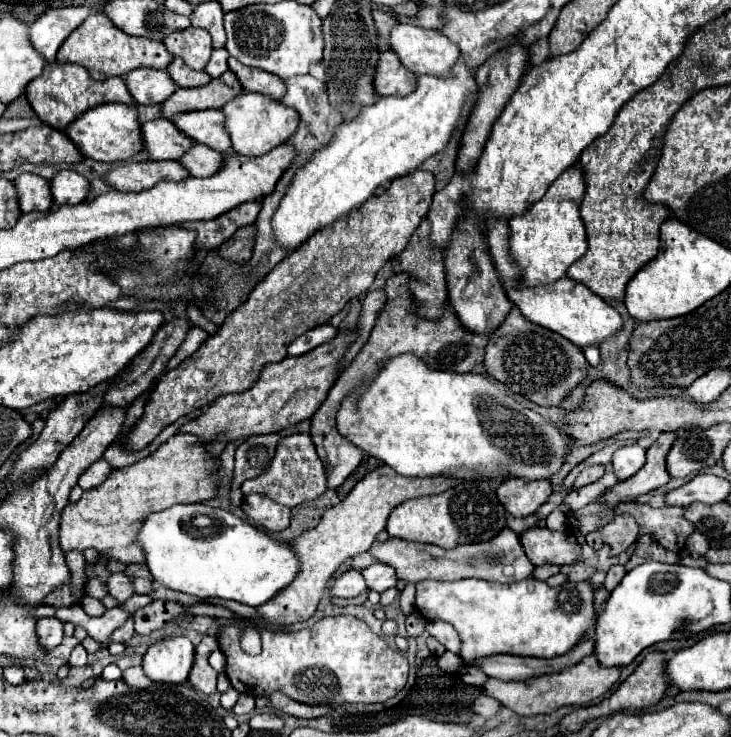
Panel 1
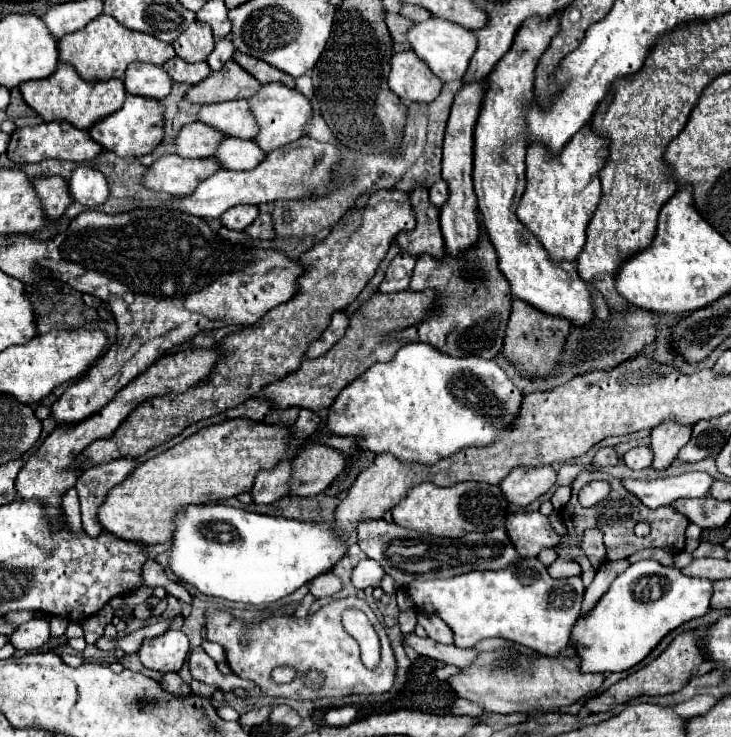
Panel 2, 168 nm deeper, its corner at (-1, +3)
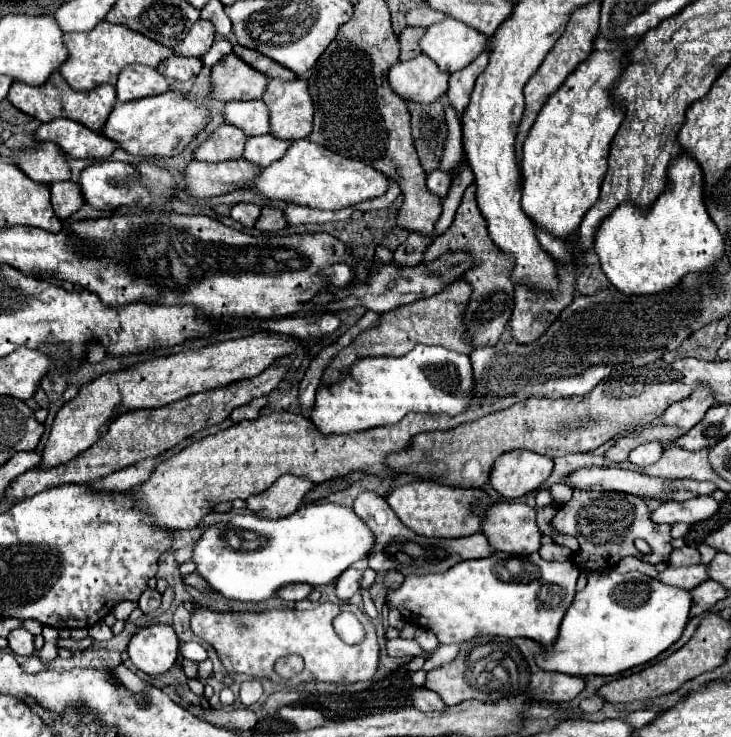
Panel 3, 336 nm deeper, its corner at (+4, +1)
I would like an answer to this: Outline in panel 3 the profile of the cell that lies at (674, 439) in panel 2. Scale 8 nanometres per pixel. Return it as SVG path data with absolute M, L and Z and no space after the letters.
M696 389L696 393L688 395L688 399L682 399L678 403L672 403L664 415L664 425L678 425L684 433L688 433L712 407L712 393L704 393L704 389Z

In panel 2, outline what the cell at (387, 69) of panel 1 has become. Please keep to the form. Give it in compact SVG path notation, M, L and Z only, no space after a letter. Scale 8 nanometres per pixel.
M401 51L391 57L391 73L387 81L389 89L405 103L409 101L431 103L439 95L443 85L429 71L429 67L421 59L417 59L413 51Z

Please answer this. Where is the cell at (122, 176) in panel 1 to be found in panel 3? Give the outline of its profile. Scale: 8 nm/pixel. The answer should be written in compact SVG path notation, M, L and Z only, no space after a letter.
M238 159L238 161L224 161L224 163L202 163L202 161L192 161L186 167L186 191L192 197L214 197L214 195L224 195L242 189L244 185L252 185L256 179L256 173L260 173L260 165L252 165L250 161Z

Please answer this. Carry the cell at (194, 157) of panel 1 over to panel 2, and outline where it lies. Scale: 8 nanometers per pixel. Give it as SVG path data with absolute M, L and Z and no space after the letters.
M233 137L219 143L213 155L213 159L223 169L231 169L231 171L253 169L257 167L257 163L261 163L263 157L265 157L265 151L261 151L253 139L243 141L243 139L233 139Z

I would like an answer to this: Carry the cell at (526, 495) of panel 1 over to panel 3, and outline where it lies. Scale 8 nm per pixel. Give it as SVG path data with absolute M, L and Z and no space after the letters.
M514 449L496 461L490 473L490 485L504 499L518 499L536 491L548 479L552 467L554 461L550 457L540 457L538 453L528 453L526 449Z

